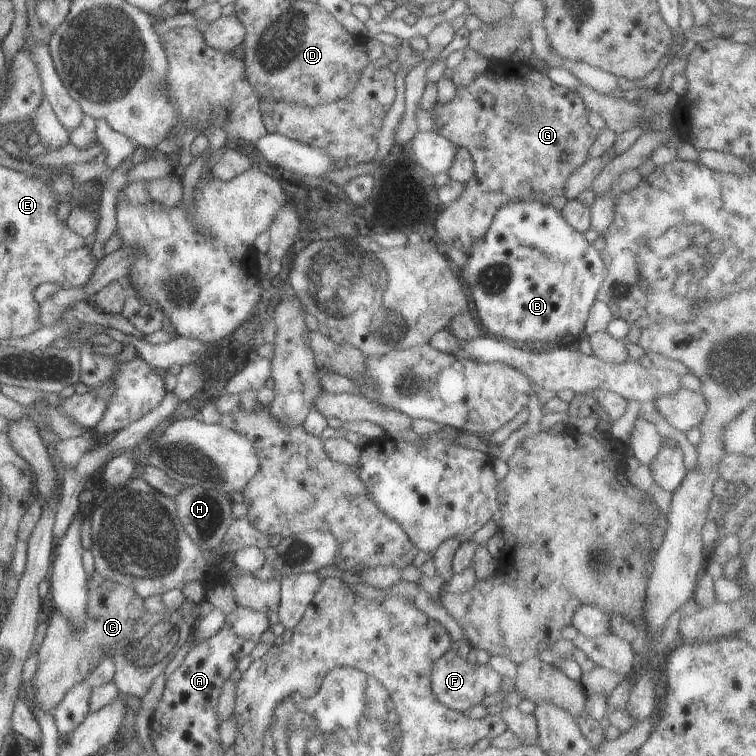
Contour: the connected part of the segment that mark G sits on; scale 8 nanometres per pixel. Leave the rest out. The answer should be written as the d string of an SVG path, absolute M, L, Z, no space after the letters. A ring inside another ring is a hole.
M496 60L471 83L457 84L455 97L449 104L434 103L429 112L435 128L449 141L467 150L474 170L473 176L463 184L462 194L445 206L431 226L433 240L469 255L472 245L487 232L495 214L503 206L520 199L549 205L551 198L564 196L565 182L583 165L588 149L598 135L597 130L587 123L589 112L574 94L577 88L582 87L586 86L571 75L564 65L551 67L546 73L539 74L520 62ZM481 94L490 94L491 104L479 104Z

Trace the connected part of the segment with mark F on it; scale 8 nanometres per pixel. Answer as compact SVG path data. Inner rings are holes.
M450 649L432 665L430 684L437 701L451 711L463 713L466 709L485 702L487 698L495 695L501 689L502 678L487 664L473 667L465 658L457 657L456 650Z

